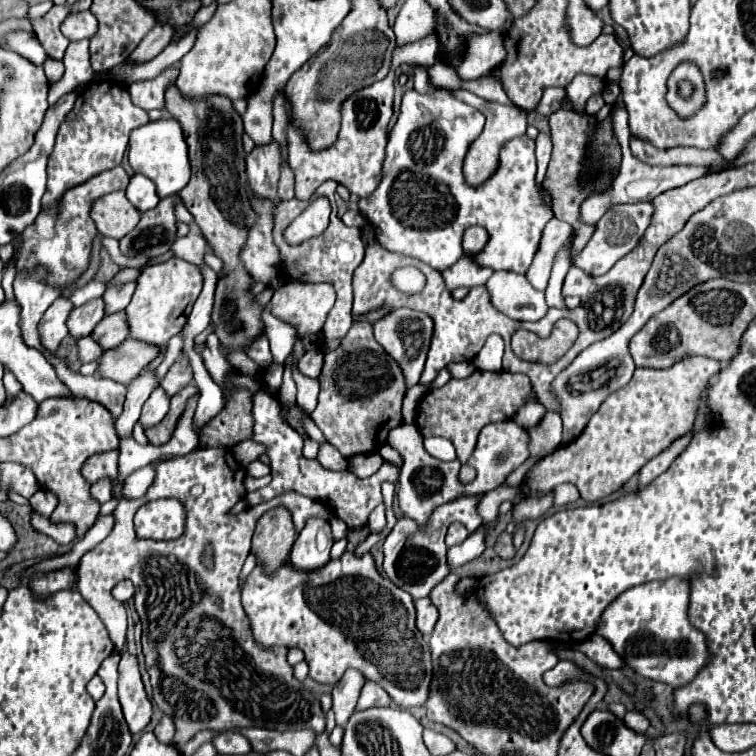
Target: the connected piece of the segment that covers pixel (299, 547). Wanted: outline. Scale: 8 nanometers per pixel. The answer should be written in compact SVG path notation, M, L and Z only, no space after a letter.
M319 519L309 521L293 543L293 549L289 553L289 565L303 573L321 569L329 563L331 545L333 539L329 523Z

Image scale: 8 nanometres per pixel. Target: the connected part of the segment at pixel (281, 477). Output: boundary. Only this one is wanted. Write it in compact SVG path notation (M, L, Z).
M257 391L253 395L253 421L255 421L255 425L253 425L253 441L265 445L269 461L271 461L273 481L267 487L259 489L259 491L247 493L245 495L247 507L255 507L255 505L259 505L263 501L269 501L269 499L273 499L277 495L283 495L287 491L295 491L295 493L307 495L307 497L311 497L315 501L321 501L323 505L333 509L335 517L345 521L349 527L363 527L363 525L367 525L367 519L369 519L371 511L377 505L383 503L381 483L391 481L395 485L399 481L399 467L389 463L389 461L383 461L379 471L373 473L371 477L359 479L349 469L331 471L331 469L325 469L317 459L307 459L303 455L303 439L281 417L279 401L275 397L269 397L269 393L265 393L265 391Z

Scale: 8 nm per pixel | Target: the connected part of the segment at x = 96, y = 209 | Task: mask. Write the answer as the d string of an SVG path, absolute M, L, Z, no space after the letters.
M113 191L105 197L93 201L91 219L101 235L121 239L125 237L137 223L141 213L127 201L125 191Z

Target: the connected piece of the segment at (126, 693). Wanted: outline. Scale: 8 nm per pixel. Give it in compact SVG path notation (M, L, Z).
M121 653L119 663L119 701L123 707L129 731L139 733L151 719L151 701L141 683L137 657L131 653Z

